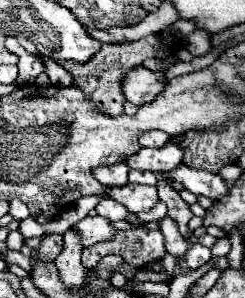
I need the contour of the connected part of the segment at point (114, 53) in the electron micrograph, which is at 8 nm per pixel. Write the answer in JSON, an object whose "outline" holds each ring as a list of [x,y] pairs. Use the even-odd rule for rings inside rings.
{"outline":[[[158,33],[148,35],[144,39],[138,41],[122,41],[122,43],[104,43],[102,49],[90,57],[88,63],[78,63],[78,61],[58,61],[68,73],[72,73],[76,87],[80,87],[86,95],[90,95],[96,105],[100,107],[100,111],[104,111],[106,115],[120,115],[124,113],[124,93],[122,93],[122,79],[124,73],[132,71],[134,67],[142,65],[144,59],[156,57],[156,51],[164,45],[164,37],[160,37]]]}

